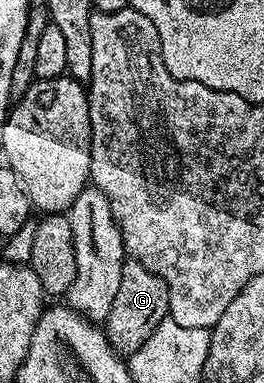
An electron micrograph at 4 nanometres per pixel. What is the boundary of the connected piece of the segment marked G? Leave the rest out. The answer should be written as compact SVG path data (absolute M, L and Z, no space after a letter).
M128 258L122 264L122 280L114 295L114 308L110 308L110 316L102 326L113 350L121 356L138 352L138 348L146 344L150 332L154 332L154 328L158 328L158 324L162 324L162 320L169 317L169 304L170 296L162 276L150 272L148 268L138 264L138 260Z

